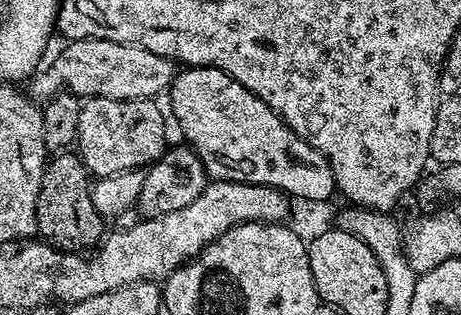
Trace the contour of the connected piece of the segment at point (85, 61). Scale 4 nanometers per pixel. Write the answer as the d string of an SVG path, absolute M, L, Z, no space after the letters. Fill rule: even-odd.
M81 39L68 41L64 46L49 66L47 64L28 81L27 94L34 103L44 104L61 91L88 99L152 99L168 89L175 75L172 61L134 44L109 42L106 39Z

